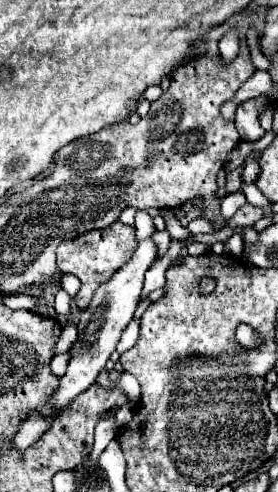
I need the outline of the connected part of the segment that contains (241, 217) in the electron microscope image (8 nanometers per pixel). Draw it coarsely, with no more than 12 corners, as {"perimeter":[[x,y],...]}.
{"perimeter":[[244,203],[226,227],[246,227],[262,219],[262,209]]}

